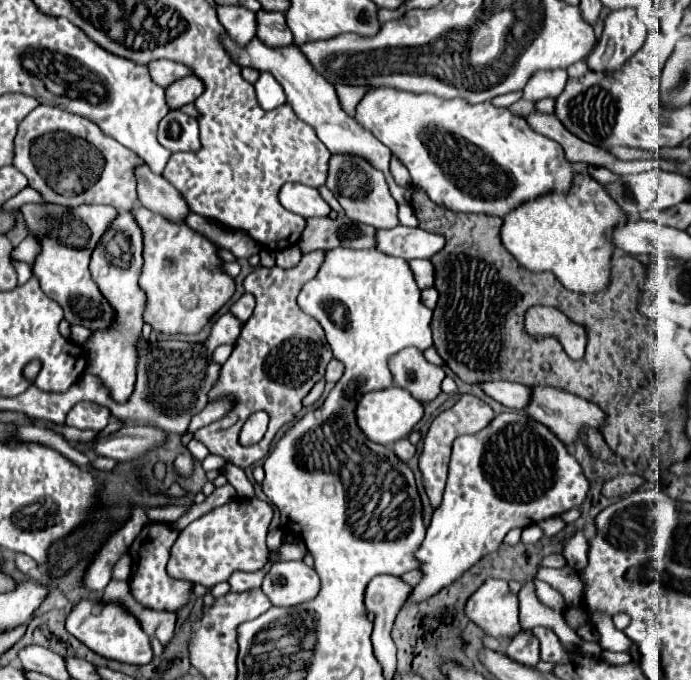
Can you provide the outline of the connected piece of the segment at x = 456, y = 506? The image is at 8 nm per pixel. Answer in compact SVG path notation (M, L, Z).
M497 414L481 432L459 436L453 442L449 478L443 500L433 512L427 536L415 552L423 562L423 580L409 600L425 600L457 580L479 558L499 548L505 534L581 506L589 480L565 444L529 414Z

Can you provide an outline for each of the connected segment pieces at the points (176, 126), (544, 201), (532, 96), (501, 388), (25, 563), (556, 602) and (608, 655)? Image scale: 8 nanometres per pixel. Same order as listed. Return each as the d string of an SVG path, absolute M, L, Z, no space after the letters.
M171 110L159 124L157 140L171 152L195 152L201 148L199 144L199 126L197 120L179 112Z
M577 176L569 194L545 194L507 214L503 218L501 240L523 268L551 272L571 292L597 294L615 276L611 234L627 222L629 214L617 208L605 186L589 176Z
M551 70L551 72L535 72L533 78L529 78L529 84L523 88L523 98L531 102L539 102L543 98L557 98L567 82L565 70Z
M485 382L481 384L483 392L507 408L525 410L531 400L531 388L515 382Z
M16 554L15 564L22 573L28 574L32 569L38 565L31 557L25 554Z
M533 578L533 584L535 584L537 598L539 598L547 608L553 608L553 610L557 610L557 612L563 612L565 602L563 602L563 596L561 596L555 588L551 588L549 584L545 584L545 582L537 580L537 578Z
M601 652L601 660L605 660L607 664L627 664L631 662L631 654L629 652Z

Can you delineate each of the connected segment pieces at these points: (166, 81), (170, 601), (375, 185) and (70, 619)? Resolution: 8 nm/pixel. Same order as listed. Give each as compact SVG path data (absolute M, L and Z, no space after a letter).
M153 60L153 62L149 64L149 72L151 72L151 78L153 78L159 86L163 86L163 88L167 88L167 86L173 84L175 80L185 78L185 76L191 74L189 68L185 68L183 64L173 62L173 60Z
M149 522L143 526L141 534L133 540L129 554L133 558L131 566L131 576L129 576L129 586L133 598L153 610L167 610L167 612L179 612L183 606L189 604L189 598L193 594L193 582L189 580L175 580L167 576L166 565L170 558L170 550L175 540L179 536L179 530L175 530L167 522Z
M331 156L329 162L329 178L327 188L333 192L333 196L343 206L345 214L351 220L357 220L361 224L369 224L377 230L389 230L399 224L397 218L397 202L389 192L389 186L385 182L383 172L375 170L369 162L357 156Z
M81 600L71 614L67 616L65 628L69 634L77 636L81 644L85 644L89 650L97 652L99 656L105 656L107 660L117 660L123 664L149 664L153 658L151 644L147 634L141 630L139 622L133 620L131 614L127 614L121 606L117 604L101 604L101 602L89 602Z

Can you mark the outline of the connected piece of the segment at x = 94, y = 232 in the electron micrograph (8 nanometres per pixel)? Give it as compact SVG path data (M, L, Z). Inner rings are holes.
M23 204L21 214L41 242L41 252L33 264L33 274L41 282L41 290L61 304L69 324L81 324L89 330L107 330L115 322L115 310L107 304L105 296L89 274L89 258L101 236L109 230L117 210L113 206L77 206L61 208L55 204Z

